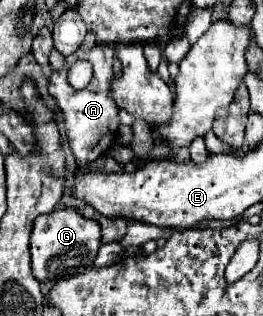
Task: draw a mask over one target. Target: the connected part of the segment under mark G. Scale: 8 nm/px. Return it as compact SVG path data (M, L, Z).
M61 208L49 214L41 214L35 218L33 232L31 232L31 258L33 252L43 252L45 256L37 256L33 262L33 276L41 284L53 286L59 278L69 278L81 274L93 266L97 250L101 246L101 226L95 220L83 218L75 208Z

